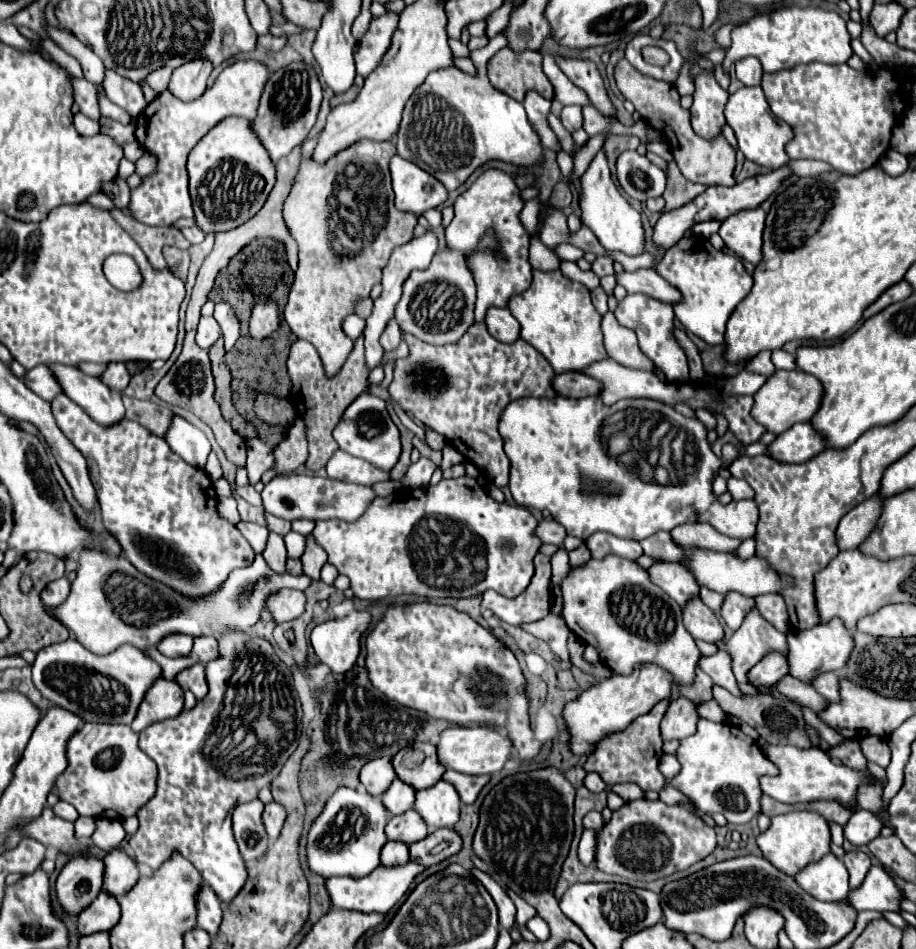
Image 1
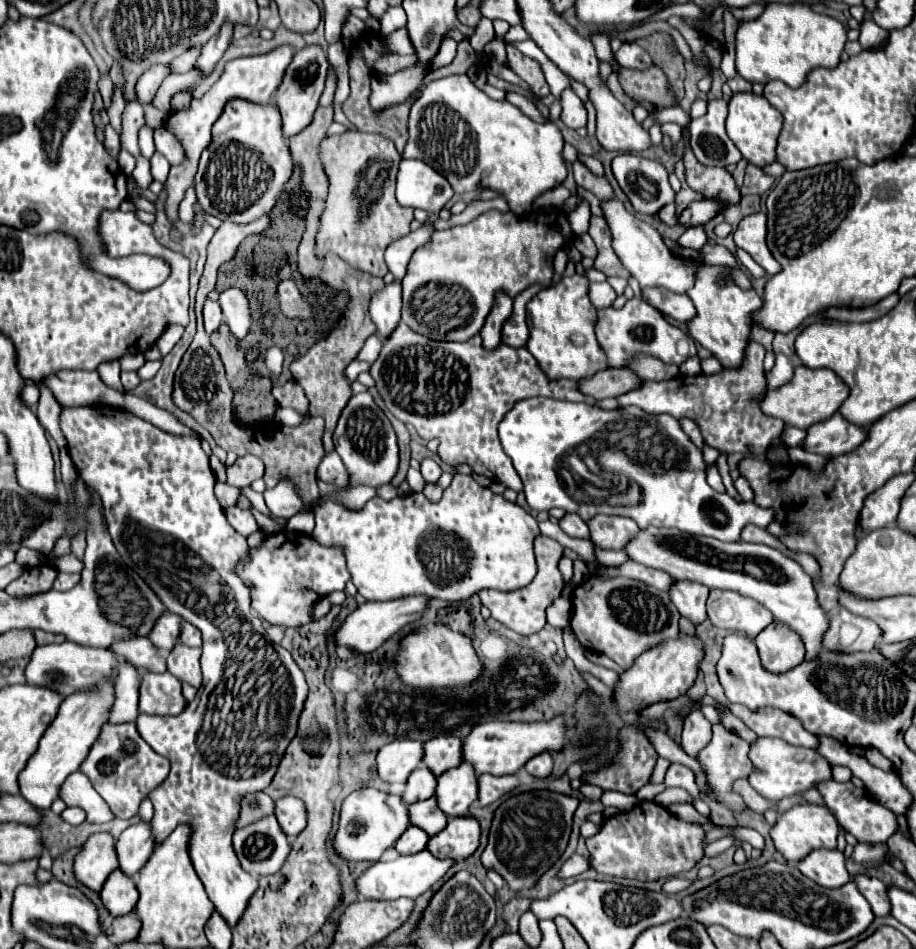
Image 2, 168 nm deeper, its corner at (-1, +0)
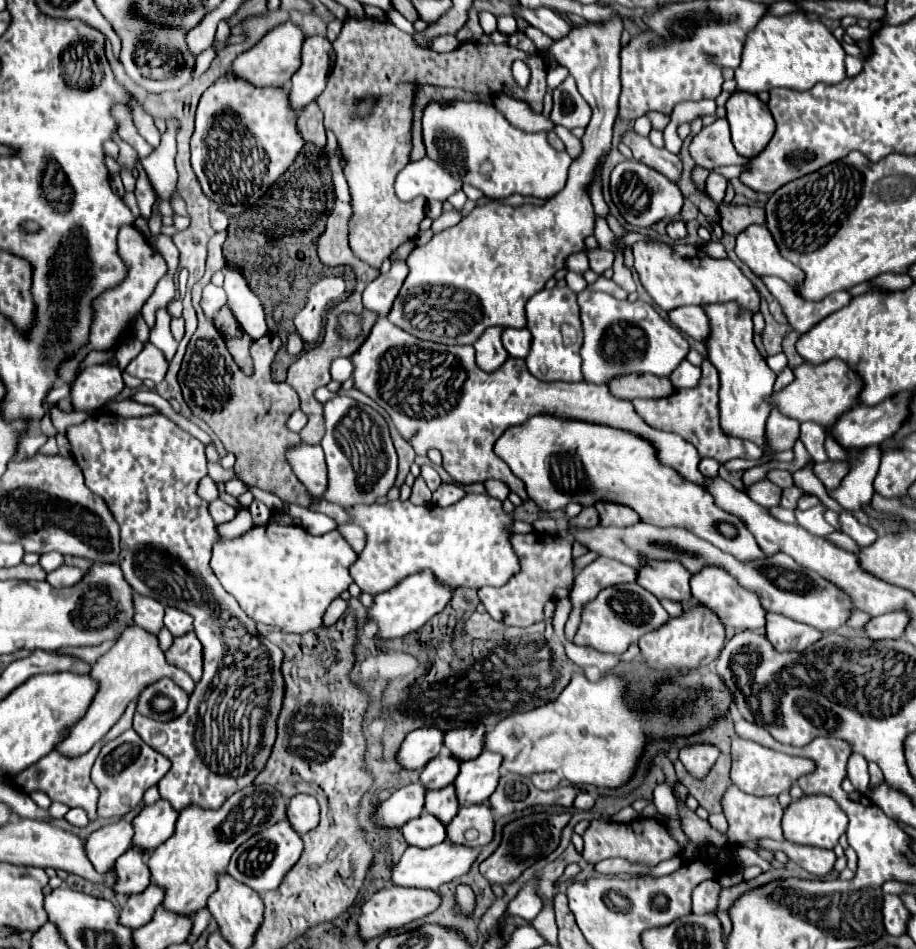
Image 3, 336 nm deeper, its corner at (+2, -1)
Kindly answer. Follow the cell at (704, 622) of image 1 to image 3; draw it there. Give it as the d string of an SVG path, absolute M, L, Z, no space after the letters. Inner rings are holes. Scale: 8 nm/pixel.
M644 560L644 566L636 572L636 582L656 598L668 598L676 602L690 598L690 572L678 560Z

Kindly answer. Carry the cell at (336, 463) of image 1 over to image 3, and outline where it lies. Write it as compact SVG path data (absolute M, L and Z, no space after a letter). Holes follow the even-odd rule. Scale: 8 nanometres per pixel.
M300 442L286 450L286 460L308 494L322 496L326 490L326 462L322 448L318 444Z

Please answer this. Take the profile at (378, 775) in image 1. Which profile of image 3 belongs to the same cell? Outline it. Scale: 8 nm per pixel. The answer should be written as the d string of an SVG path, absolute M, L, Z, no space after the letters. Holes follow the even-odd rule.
M424 726L410 732L398 752L398 762L406 770L426 766L434 756L442 752L444 730L436 726Z

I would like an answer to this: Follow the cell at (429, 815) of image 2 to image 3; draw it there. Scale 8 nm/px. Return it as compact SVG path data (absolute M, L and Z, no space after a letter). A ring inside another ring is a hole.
M454 784L440 788L440 790L430 790L426 794L426 806L424 810L438 816L444 824L450 824L450 820L458 812L458 798L456 798L456 788Z

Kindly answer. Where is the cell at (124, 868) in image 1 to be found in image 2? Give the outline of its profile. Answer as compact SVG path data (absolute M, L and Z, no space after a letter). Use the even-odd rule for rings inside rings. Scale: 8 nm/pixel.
M149 823L131 825L121 833L115 845L119 869L127 877L133 877L149 861L149 855L153 853L153 849L155 849L155 839L153 839L153 833L149 831Z

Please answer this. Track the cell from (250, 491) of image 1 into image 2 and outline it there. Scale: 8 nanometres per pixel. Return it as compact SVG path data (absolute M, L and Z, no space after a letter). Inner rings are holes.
M217 483L215 485L215 495L223 503L223 507L233 507L233 505L237 505L237 501L241 497L241 489L225 487L225 483Z

